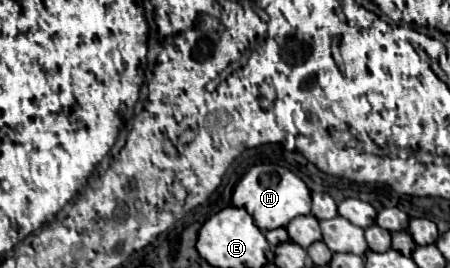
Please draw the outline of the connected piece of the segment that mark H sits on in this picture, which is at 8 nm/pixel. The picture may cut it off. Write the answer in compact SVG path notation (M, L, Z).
M258 164L252 166L234 188L232 204L246 208L246 212L254 218L254 222L258 222L258 226L262 226L262 230L266 232L286 226L292 218L300 214L310 214L310 190L296 174L292 174L284 166Z

